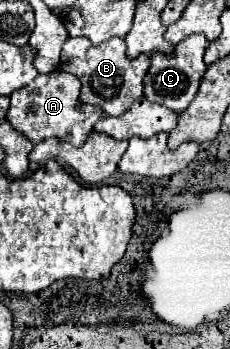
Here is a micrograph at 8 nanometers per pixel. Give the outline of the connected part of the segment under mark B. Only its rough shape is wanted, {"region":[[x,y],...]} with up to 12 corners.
{"region":[[68,38],[60,68],[82,100],[124,114],[144,96],[150,56],[126,56],[122,38]]}

